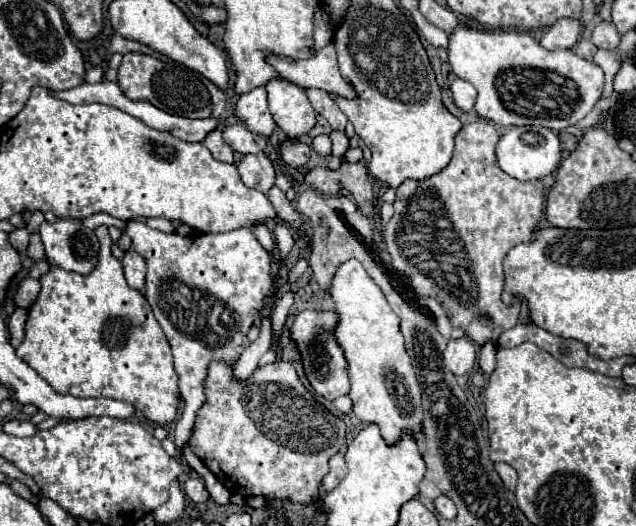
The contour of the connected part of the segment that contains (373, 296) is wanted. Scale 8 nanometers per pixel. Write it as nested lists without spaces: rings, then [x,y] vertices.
[[[348,260],[338,268],[330,288],[330,298],[340,316],[336,338],[348,360],[352,382],[348,396],[354,402],[354,414],[366,424],[376,424],[388,444],[396,444],[404,430],[410,430],[416,440],[422,434],[424,410],[418,380],[410,356],[404,350],[404,338],[398,326],[400,318],[358,260]]]

